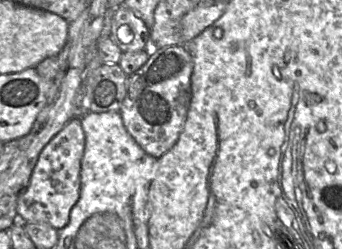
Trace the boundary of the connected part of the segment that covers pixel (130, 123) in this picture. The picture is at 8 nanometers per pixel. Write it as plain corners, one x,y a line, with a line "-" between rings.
185,45
151,48
147,62
128,77
128,90
119,111
127,132
150,156
161,158
178,140
191,102
193,59

